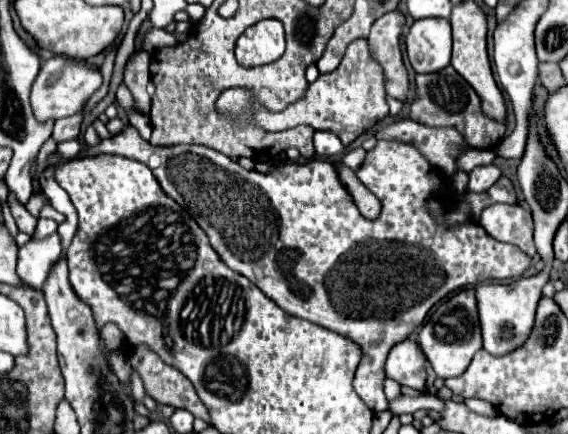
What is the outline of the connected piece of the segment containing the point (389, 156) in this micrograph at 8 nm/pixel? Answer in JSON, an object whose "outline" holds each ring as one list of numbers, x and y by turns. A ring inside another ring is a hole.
{"outline":[[132,125,118,135,104,139,98,147,88,147,80,155,84,157,96,153,122,155,140,163,148,163,150,155,158,153,162,163,154,169,154,177,158,179,160,187,196,219,218,251,220,259,230,269,248,277,288,315,328,327,334,333,346,335,360,347,362,375,356,375,354,389,372,411,388,409,384,395,384,365,390,347,402,339,408,339,412,331,422,325,434,303,456,289,472,287,488,279,520,277,532,265,532,257,522,253,522,249,510,243,494,241,476,223,456,227,438,225,428,213,426,201,432,198,443,204,450,201,451,198,442,193,444,179,436,169,430,169,430,163,412,145,400,141,378,141,378,145,368,151,362,167,356,171,359,180,368,185,368,189,382,203,382,213,376,221,360,215,354,199,340,183,334,165,328,161,282,163,270,173,262,175,258,171,242,169,236,161,206,145,150,145]]}

